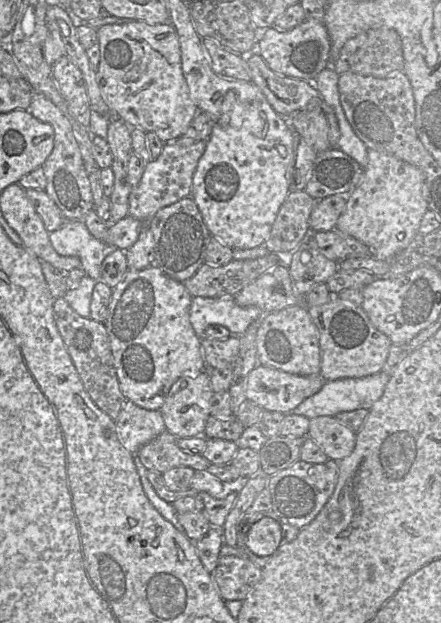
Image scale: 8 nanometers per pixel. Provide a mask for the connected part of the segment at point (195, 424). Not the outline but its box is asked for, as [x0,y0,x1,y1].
[159,369,214,437]

